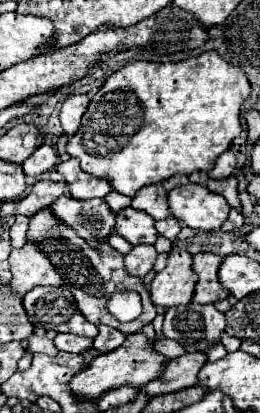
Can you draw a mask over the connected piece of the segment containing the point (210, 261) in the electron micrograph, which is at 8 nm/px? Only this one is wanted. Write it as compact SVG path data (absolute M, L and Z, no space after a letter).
M200 252L194 254L194 272L198 274L198 284L192 302L198 304L214 304L216 300L228 298L228 290L220 284L218 280L218 268L222 264L222 256L210 254L210 252Z

